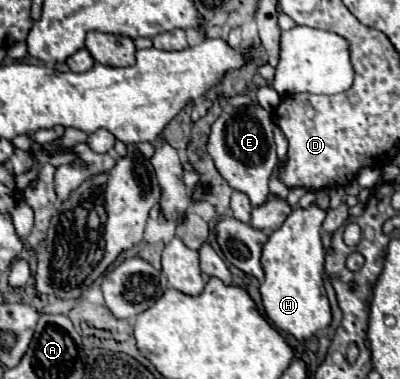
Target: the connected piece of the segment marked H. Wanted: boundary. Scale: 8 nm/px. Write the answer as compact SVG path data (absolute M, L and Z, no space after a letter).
M316 207L294 209L280 229L276 229L264 249L262 249L262 267L266 273L264 283L260 285L262 305L266 317L280 331L290 333L294 339L304 341L314 337L318 331L324 331L332 323L332 311L324 289L324 247L320 241L322 221L326 211Z

